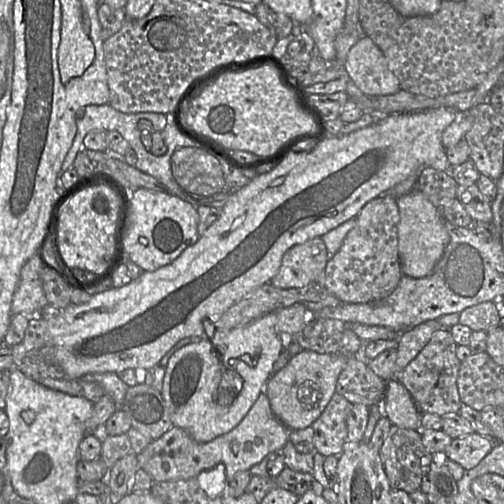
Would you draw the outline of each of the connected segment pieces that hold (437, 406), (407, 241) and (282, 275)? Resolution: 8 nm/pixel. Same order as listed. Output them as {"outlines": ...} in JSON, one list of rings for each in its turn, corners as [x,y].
{"outlines":[[[[448,329],[436,331],[419,354],[399,372],[396,380],[408,390],[422,413],[437,414],[441,417],[459,413],[463,404],[457,387],[461,365],[456,355],[457,346]]],[[[418,189],[396,199],[399,212],[398,253],[402,275],[424,278],[440,261],[449,243],[449,234],[441,210],[434,206]]],[[[321,237],[295,245],[284,254],[280,269],[270,284],[281,289],[323,284],[323,273],[329,258]]]]}

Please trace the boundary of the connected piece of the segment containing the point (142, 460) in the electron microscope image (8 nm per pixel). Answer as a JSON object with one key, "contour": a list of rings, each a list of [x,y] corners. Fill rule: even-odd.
{"contour":[[[263,392],[243,420],[230,432],[200,443],[182,428],[173,426],[160,438],[153,440],[147,448],[137,454],[139,468],[145,470],[154,482],[168,482],[197,478],[207,471],[208,480],[220,482],[216,490],[205,489],[210,494],[220,493],[225,481],[230,481],[240,471],[250,471],[270,453],[281,452],[289,441],[290,430],[272,412],[269,399]]]}

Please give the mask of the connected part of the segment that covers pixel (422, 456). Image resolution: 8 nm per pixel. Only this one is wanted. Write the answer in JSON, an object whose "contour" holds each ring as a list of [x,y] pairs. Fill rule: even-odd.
{"contour":[[[393,424],[379,449],[379,457],[391,489],[408,494],[419,490],[434,461],[434,455],[423,445],[421,430]]]}

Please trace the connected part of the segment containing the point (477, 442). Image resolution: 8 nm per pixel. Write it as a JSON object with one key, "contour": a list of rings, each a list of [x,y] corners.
{"contour":[[[472,433],[455,438],[444,450],[444,456],[465,470],[476,467],[480,461],[493,449],[495,440],[479,433]]]}

